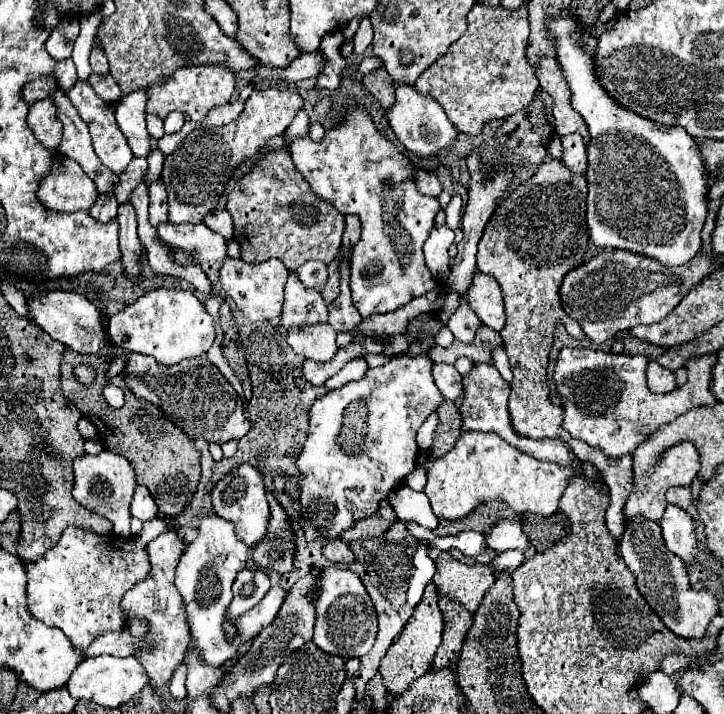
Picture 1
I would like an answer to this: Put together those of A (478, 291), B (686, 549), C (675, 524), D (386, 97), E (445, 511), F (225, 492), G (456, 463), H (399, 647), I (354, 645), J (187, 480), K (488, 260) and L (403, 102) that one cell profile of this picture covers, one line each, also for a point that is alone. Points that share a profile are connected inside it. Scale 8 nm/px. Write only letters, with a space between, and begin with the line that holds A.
A
B C
D
E G
F
H
I
J
K
L

